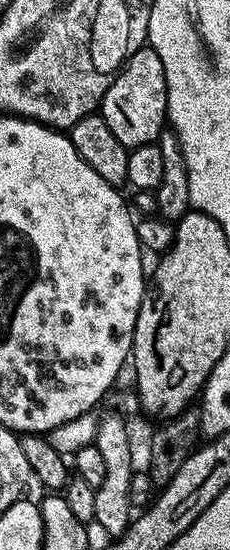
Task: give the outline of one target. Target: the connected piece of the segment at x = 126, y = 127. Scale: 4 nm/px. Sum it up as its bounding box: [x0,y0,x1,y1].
[98,44,168,148]

